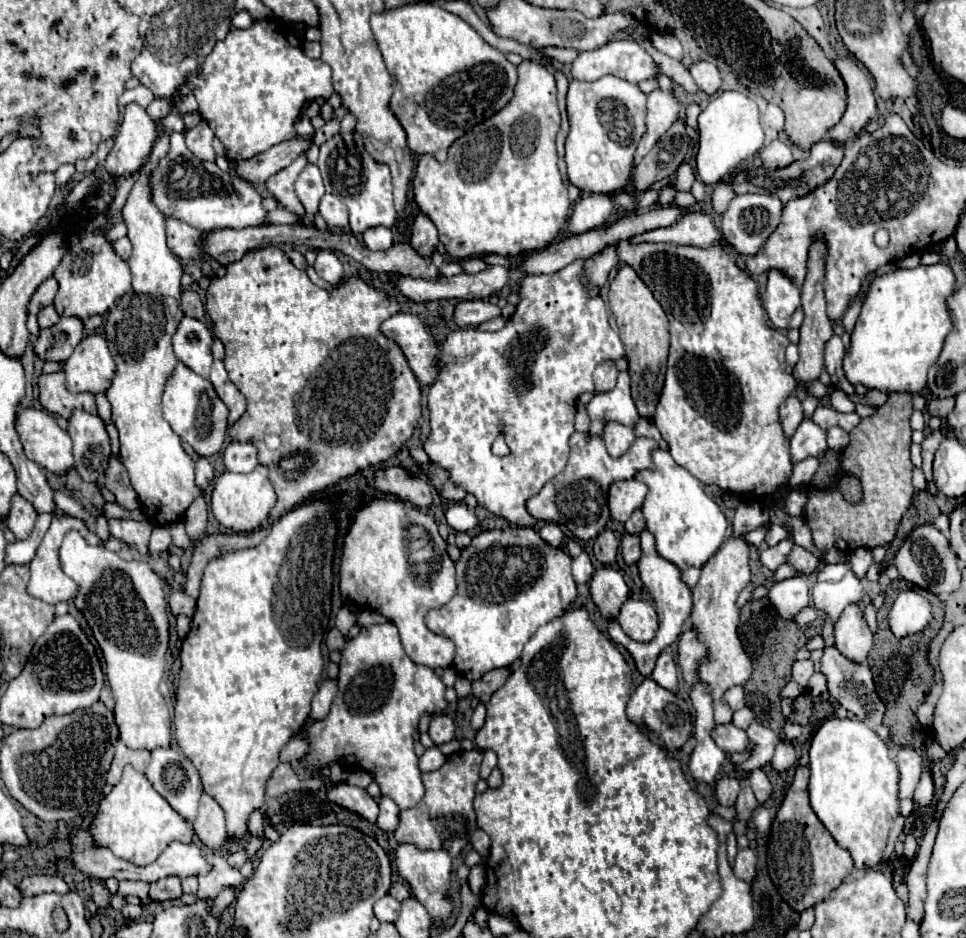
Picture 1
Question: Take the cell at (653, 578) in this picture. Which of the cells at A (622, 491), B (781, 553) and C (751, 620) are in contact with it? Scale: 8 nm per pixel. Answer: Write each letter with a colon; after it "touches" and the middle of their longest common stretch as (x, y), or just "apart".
A: apart
B: apart
C: apart

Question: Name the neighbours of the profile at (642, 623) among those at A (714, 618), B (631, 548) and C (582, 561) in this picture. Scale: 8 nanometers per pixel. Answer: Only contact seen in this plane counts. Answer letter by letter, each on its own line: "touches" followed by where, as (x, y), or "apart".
A: apart
B: apart
C: apart

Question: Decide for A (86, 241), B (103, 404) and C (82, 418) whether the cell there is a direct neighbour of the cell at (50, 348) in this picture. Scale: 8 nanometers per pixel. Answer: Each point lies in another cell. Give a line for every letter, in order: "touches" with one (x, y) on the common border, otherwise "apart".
A: touches (74, 315)
B: apart
C: apart

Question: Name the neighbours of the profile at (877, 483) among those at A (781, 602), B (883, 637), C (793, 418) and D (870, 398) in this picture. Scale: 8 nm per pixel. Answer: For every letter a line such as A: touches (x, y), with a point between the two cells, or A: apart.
A: apart
B: apart
C: apart
D: touches (884, 402)

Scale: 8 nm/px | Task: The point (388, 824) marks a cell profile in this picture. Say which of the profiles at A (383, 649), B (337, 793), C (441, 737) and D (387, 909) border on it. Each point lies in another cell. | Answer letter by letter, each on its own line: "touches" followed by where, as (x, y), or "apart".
A: touches (392, 801)
B: touches (378, 812)
C: apart
D: apart

